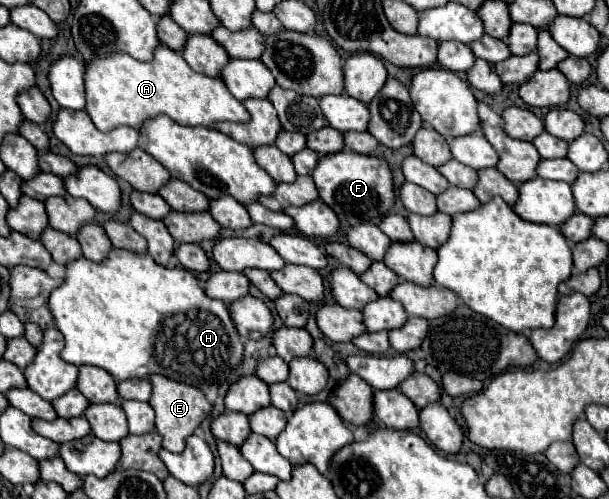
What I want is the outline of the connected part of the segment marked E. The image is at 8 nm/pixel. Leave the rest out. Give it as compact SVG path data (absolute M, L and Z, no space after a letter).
M152 375L152 399L148 401L156 413L156 431L162 435L162 447L180 453L184 449L186 437L194 433L200 421L212 411L212 405L206 401L204 393L192 385L168 379L164 375Z

